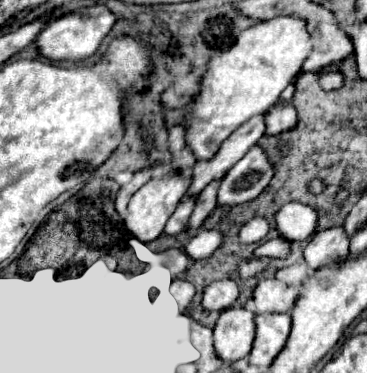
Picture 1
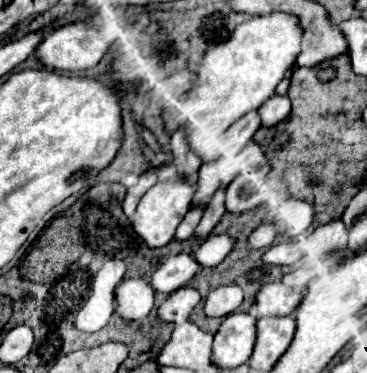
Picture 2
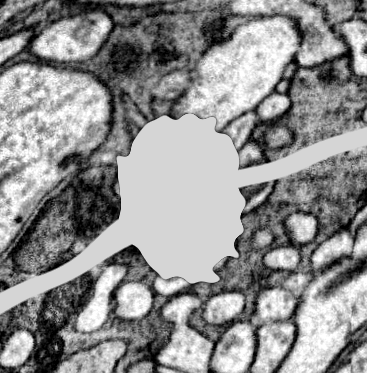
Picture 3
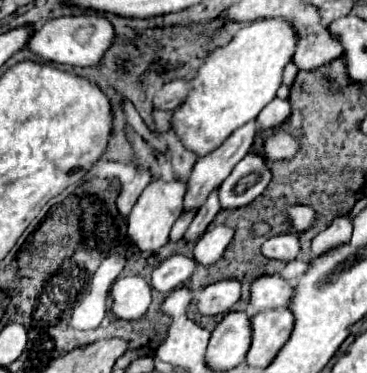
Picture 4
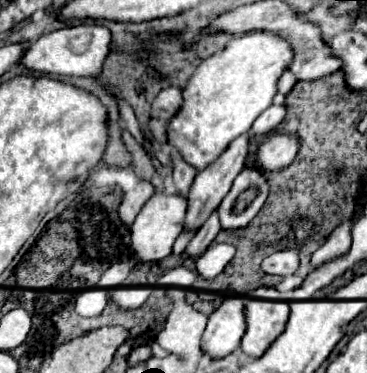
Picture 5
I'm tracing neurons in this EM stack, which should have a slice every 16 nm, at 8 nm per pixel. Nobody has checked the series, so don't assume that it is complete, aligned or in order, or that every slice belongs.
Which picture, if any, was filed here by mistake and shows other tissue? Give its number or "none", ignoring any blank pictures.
none

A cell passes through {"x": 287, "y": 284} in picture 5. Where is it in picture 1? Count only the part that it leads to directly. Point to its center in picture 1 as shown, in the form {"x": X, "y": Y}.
{"x": 293, "y": 276}

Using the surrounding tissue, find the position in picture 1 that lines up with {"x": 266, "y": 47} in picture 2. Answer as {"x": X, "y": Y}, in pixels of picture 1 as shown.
{"x": 270, "y": 53}

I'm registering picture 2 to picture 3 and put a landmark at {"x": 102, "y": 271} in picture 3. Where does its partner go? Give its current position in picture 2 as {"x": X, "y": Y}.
{"x": 102, "y": 268}

